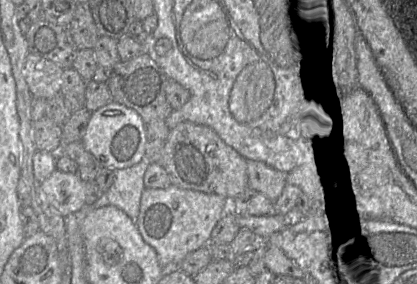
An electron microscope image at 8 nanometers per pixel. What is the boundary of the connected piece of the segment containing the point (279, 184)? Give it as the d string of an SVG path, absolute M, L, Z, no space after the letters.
M246 161L249 190L264 195L274 205L287 184L285 174L263 162Z

